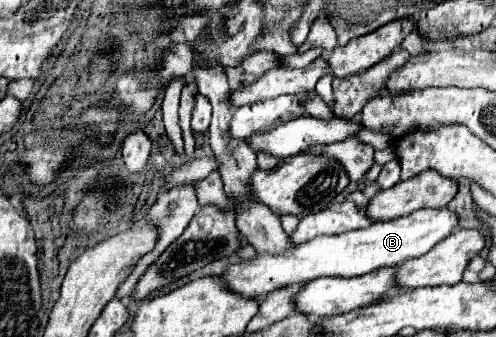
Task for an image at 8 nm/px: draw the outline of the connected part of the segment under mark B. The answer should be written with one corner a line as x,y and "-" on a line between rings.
423,208
415,210
409,216
395,218
389,222
375,222
363,230
351,230
335,236
317,236
305,244
299,244
279,256
263,254
251,262
237,262
223,272
223,282
229,290
239,292
249,298
267,296
271,290
277,290
295,282
309,282
321,276
363,276
367,272
399,266
411,258
423,256
439,240
447,238
459,224
459,214
445,208

